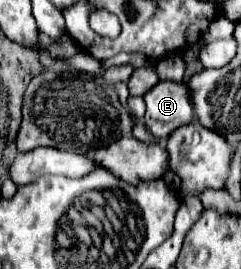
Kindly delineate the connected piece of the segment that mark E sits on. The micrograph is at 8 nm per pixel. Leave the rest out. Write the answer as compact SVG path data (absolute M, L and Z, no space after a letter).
M160 81L146 95L146 127L160 139L166 139L176 127L192 121L194 111L188 99L188 89L184 83Z

